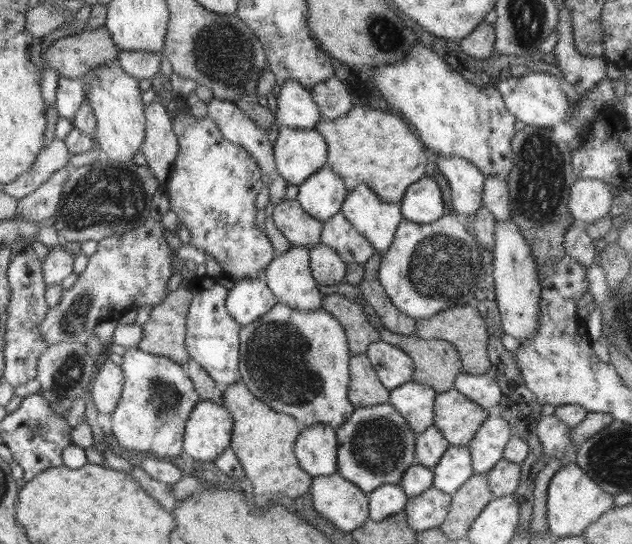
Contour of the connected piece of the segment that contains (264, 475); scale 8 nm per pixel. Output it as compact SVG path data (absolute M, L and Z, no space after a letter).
M241 380L229 384L222 396L223 407L233 418L231 447L253 486L254 510L260 512L260 508L263 510L268 501L280 494L298 500L309 492L313 476L300 468L294 452L294 443L302 429L297 420L289 414L272 410L271 406L256 398Z

